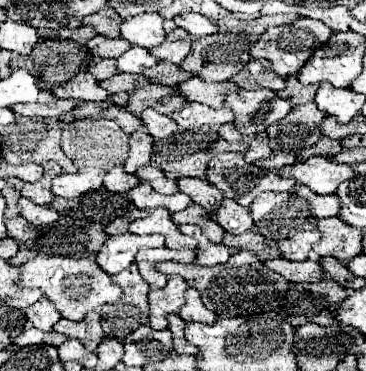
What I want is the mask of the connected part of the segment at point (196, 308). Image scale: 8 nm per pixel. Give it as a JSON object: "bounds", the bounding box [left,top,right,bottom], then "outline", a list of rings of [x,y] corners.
{"bounds":[179,288,217,324],"outline":[[[195,288],[187,290],[187,302],[179,310],[179,316],[185,322],[205,322],[205,324],[209,324],[209,322],[217,320],[217,314],[203,304],[203,300],[201,300],[201,296],[199,296],[199,292]]]}

